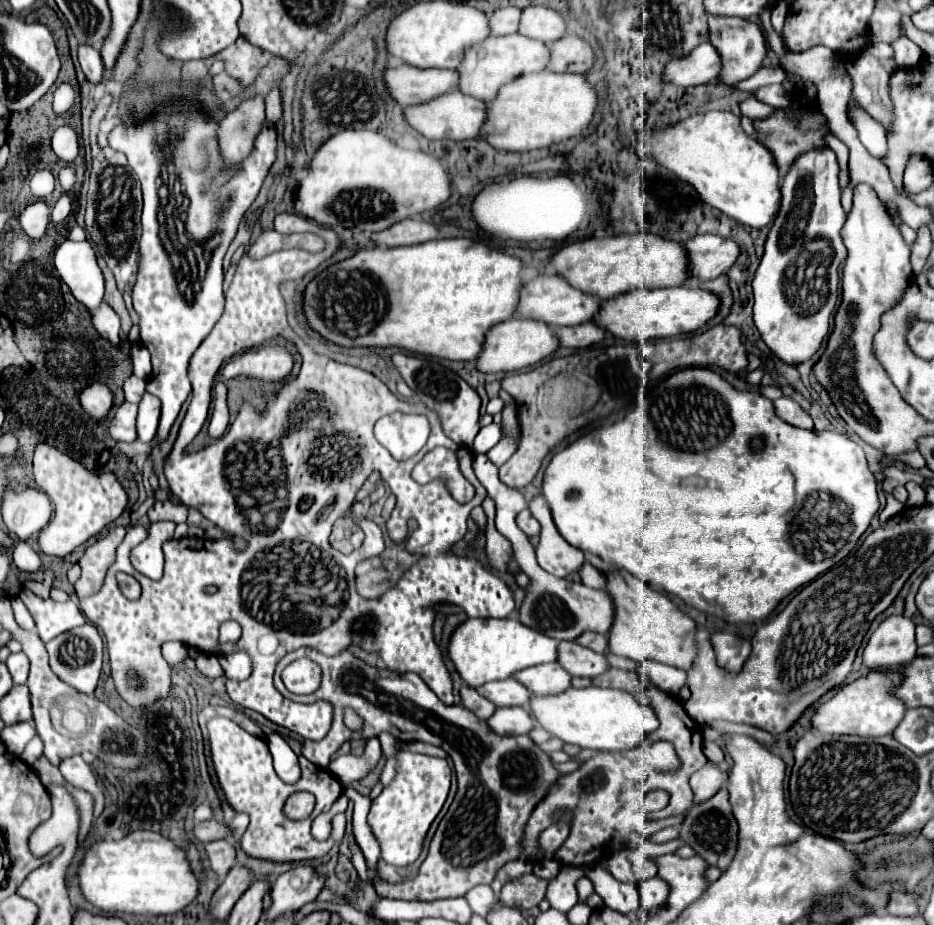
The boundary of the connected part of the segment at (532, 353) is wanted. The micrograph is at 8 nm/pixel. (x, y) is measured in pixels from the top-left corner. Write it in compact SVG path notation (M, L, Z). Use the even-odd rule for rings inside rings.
M511 317L507 321L501 321L501 325L493 325L487 331L483 353L475 359L475 367L481 373L499 373L499 371L519 371L525 367L531 367L545 359L549 353L553 353L559 347L557 337L553 335L553 329L547 327L541 321L529 321Z

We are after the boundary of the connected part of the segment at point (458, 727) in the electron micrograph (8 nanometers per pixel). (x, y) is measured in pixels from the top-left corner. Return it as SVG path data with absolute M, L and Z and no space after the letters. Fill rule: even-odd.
M298 649L288 653L276 666L274 672L274 686L285 697L298 703L313 703L323 697L325 701L331 703L333 707L333 723L329 733L321 739L321 741L305 741L303 743L303 755L319 765L319 767L327 767L331 761L331 755L345 743L351 741L351 735L355 735L355 739L371 739L371 737L379 737L379 733L389 731L397 741L401 743L409 743L409 741L423 741L423 743L431 743L431 745L439 745L443 747L449 757L453 759L455 771L457 771L457 795L451 803L451 809L447 811L445 819L441 821L431 847L429 847L429 857L423 861L421 871L415 879L405 881L405 883L397 883L397 885L389 885L385 881L375 881L375 891L381 897L391 897L391 899L407 899L407 901L433 901L433 899L447 899L447 897L463 897L471 887L481 885L481 883L491 883L497 869L501 865L505 865L507 861L513 859L521 859L521 839L523 839L523 831L525 831L525 823L531 815L531 811L535 809L535 805L545 797L545 793L549 791L549 787L557 781L559 771L553 767L551 759L547 753L543 753L531 739L529 735L521 735L521 737L499 737L495 733L491 733L489 725L481 719L477 719L471 711L467 711L461 705L443 705L437 695L423 683L423 679L419 679L419 675L415 673L395 673L391 669L377 669L367 665L365 661L357 659L351 649L343 649L343 653L337 653L333 657L327 657L315 649ZM298 656L308 657L312 661L317 661L322 669L322 681L319 689L310 695L295 695L288 691L282 681L281 671L291 662L298 659ZM349 705L353 707L363 719L365 719L365 727L363 731L355 733L349 731L343 725L343 711L341 707Z

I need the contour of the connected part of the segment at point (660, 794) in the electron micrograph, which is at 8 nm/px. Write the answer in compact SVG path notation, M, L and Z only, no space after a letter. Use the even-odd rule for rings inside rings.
M651 791L647 793L647 797L643 799L643 807L645 811L659 811L667 805L667 793L665 791Z

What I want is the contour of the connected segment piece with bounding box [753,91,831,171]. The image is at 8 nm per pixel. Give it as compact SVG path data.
M795 91L793 93L793 105L791 107L781 107L775 109L769 117L765 119L755 119L753 127L757 131L757 139L763 141L763 145L767 143L767 147L771 149L771 155L775 157L775 165L779 165L781 171L787 169L787 165L791 161L795 161L795 157L801 157L803 153L807 153L807 149L817 149L817 147L827 147L825 143L825 135L831 133L829 125L825 123L821 129L801 129L799 127L799 115L805 115L807 111L819 111L817 99L815 97L807 97L805 91Z

